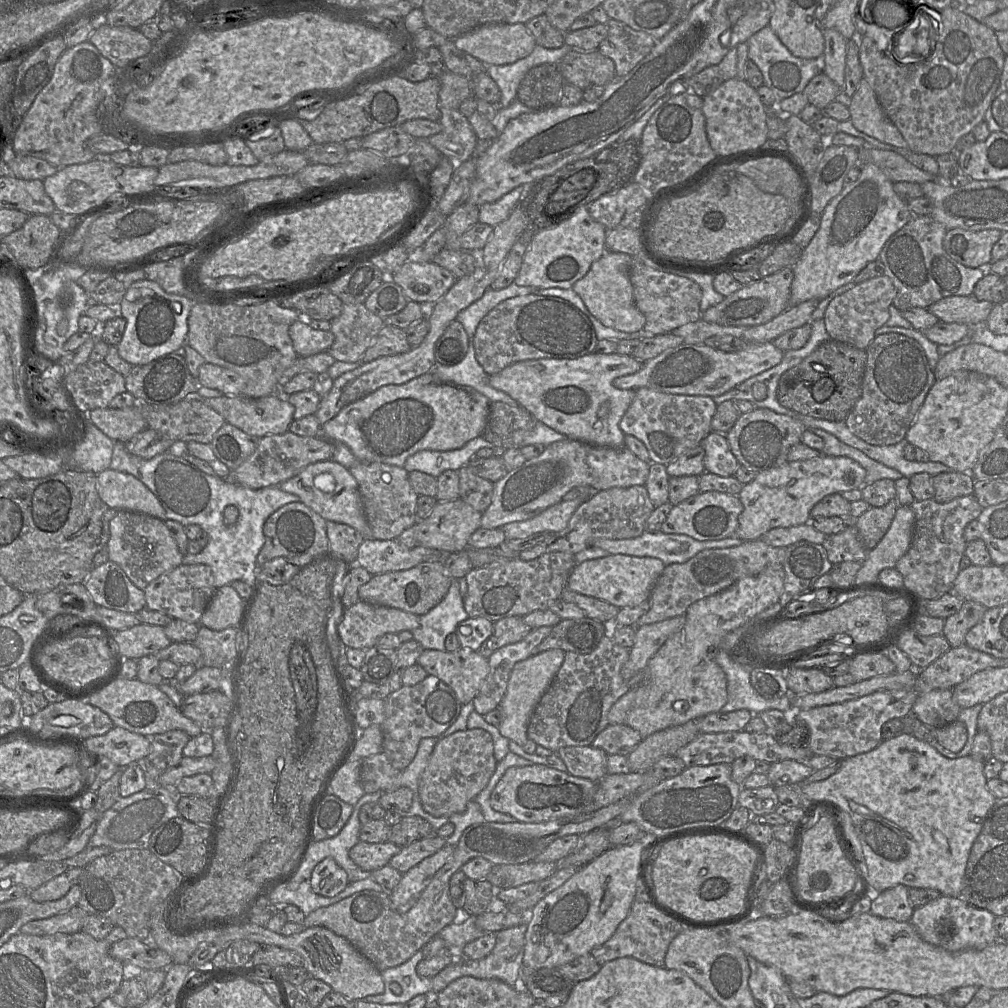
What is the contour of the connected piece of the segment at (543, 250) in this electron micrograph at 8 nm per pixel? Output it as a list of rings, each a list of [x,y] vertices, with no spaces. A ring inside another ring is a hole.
[[[587,206],[552,228],[533,230],[532,241],[527,248],[521,268],[514,283],[536,289],[572,288],[583,278],[592,263],[608,251],[606,249],[607,228],[592,218]]]

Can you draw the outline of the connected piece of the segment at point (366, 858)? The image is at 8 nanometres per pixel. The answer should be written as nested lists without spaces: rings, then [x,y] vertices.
[[[360,840],[350,849],[349,856],[358,867],[373,872],[388,865],[401,848],[391,841],[369,843]]]

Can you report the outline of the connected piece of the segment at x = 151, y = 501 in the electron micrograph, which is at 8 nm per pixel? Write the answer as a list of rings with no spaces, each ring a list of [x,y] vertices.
[[[111,468],[100,472],[97,474],[97,492],[105,504],[118,511],[132,511],[168,520],[156,495],[129,473]]]

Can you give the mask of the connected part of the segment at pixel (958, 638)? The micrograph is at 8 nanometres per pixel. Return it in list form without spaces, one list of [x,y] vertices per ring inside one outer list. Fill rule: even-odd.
[[[964,601],[963,607],[957,613],[944,620],[942,635],[951,648],[965,644],[966,634],[983,618],[986,610],[980,603]]]

